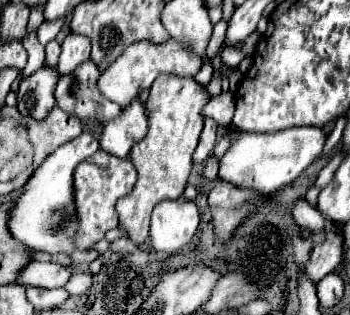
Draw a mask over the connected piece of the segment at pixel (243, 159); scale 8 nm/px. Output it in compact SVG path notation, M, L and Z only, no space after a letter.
M230 128L228 134L234 138L228 152L220 160L220 178L234 180L240 188L256 192L260 200L266 200L272 192L292 184L318 158L326 142L326 136L320 128L286 128L272 134Z

